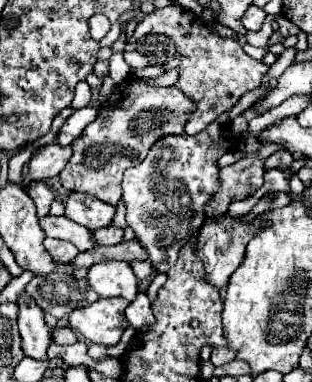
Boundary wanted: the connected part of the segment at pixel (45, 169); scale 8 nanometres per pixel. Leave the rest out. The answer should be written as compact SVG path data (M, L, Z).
M47 144L39 148L31 160L29 160L29 180L47 180L57 176L65 164L71 158L71 148L69 146L59 146L59 144Z

